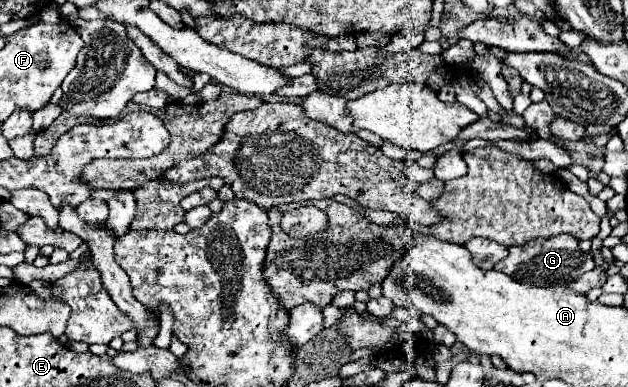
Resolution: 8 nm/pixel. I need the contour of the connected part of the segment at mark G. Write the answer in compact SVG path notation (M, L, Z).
M559 234L553 238L533 238L525 246L511 246L509 256L497 262L495 270L513 276L517 282L533 286L559 286L577 280L581 274L593 270L593 258L589 252L581 252L579 240L571 234Z

